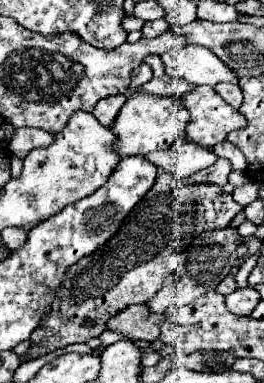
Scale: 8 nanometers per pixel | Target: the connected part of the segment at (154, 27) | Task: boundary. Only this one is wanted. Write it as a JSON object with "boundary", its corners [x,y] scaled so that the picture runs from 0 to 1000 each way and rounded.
{"boundary":[[[614,47],[614,52],[583,52],[583,57],[553,57],[545,73],[538,73],[538,94],[545,99],[591,99],[606,94],[621,78],[636,78],[636,57]]]}

